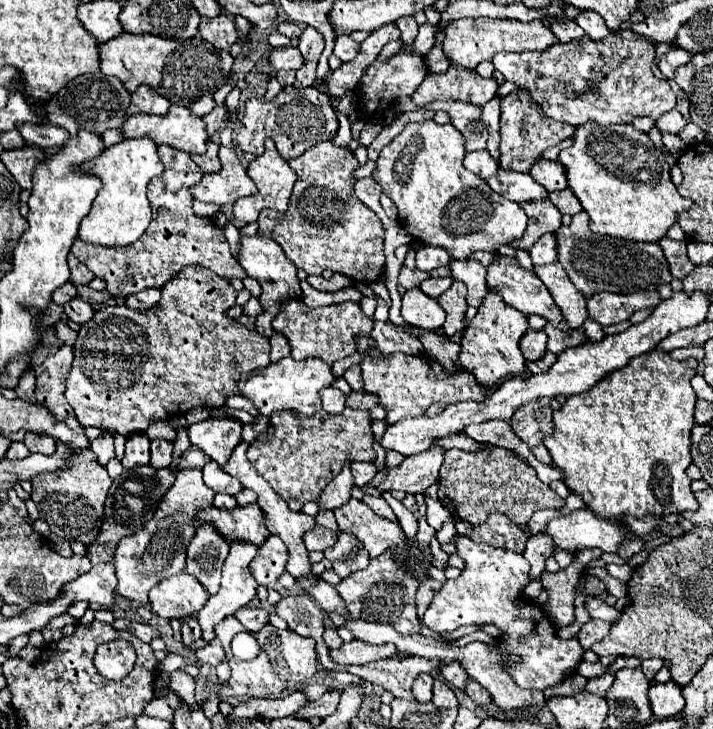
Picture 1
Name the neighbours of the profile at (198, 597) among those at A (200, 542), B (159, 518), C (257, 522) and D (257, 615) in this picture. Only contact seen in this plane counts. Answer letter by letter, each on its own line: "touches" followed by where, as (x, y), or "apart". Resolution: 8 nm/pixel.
A: touches (199, 581)
B: touches (160, 582)
C: apart
D: apart

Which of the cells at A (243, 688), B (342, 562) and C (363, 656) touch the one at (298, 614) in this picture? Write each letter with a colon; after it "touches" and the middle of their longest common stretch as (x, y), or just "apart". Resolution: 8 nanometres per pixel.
A: touches (310, 638)
B: apart
C: touches (336, 661)

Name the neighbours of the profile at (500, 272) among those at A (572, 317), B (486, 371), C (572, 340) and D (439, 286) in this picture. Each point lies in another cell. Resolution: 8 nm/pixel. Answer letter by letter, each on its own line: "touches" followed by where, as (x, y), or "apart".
A: touches (552, 298)
B: touches (506, 303)
C: touches (557, 328)
D: apart

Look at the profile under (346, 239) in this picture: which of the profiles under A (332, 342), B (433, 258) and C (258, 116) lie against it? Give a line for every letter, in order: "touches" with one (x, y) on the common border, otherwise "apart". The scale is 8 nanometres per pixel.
A: apart
B: apart
C: touches (309, 148)

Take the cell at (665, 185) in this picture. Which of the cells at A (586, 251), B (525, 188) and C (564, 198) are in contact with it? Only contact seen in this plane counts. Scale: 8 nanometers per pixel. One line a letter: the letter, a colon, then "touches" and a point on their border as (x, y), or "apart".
A: touches (613, 236)
B: apart
C: touches (576, 198)

